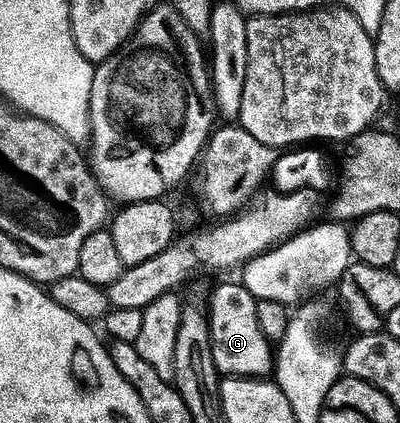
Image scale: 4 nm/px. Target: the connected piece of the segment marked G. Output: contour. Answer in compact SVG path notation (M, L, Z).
M243 284L220 286L212 294L212 303L206 306L208 333L212 339L212 359L217 371L230 378L264 378L274 370L274 346L263 334L258 320L258 300Z

